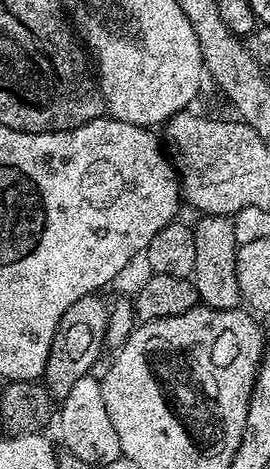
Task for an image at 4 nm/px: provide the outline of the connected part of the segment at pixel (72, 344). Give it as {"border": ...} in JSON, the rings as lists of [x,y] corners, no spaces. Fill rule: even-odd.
{"border":[[[92,294],[82,296],[65,314],[59,323],[57,334],[53,334],[53,346],[49,346],[49,358],[45,362],[41,380],[48,392],[56,401],[62,402],[76,381],[85,378],[98,362],[99,355],[105,349],[107,323],[111,317],[108,301],[102,300],[102,295]]]}

